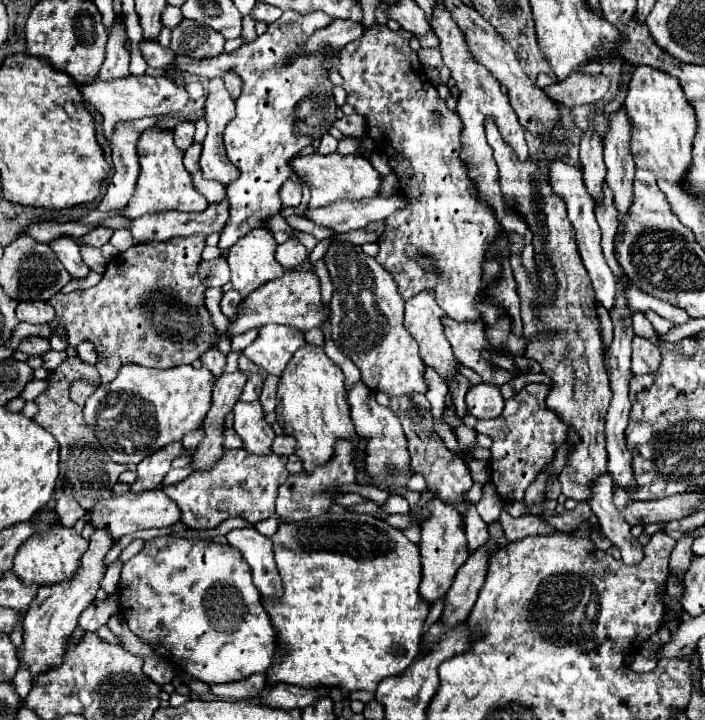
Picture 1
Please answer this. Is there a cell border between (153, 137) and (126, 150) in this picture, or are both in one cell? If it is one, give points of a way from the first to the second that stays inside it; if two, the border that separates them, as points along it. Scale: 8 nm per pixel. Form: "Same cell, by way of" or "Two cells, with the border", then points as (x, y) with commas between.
Two cells, with the border (126, 207), (130, 198), (134, 195), (136, 182), (141, 170), (137, 153), (138, 140), (141, 138), (144, 130), (156, 124)

